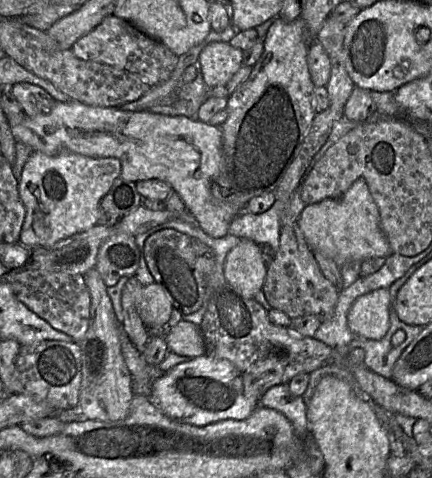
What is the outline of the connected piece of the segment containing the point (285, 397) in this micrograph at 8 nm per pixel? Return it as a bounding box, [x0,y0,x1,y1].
[260,383,308,435]

